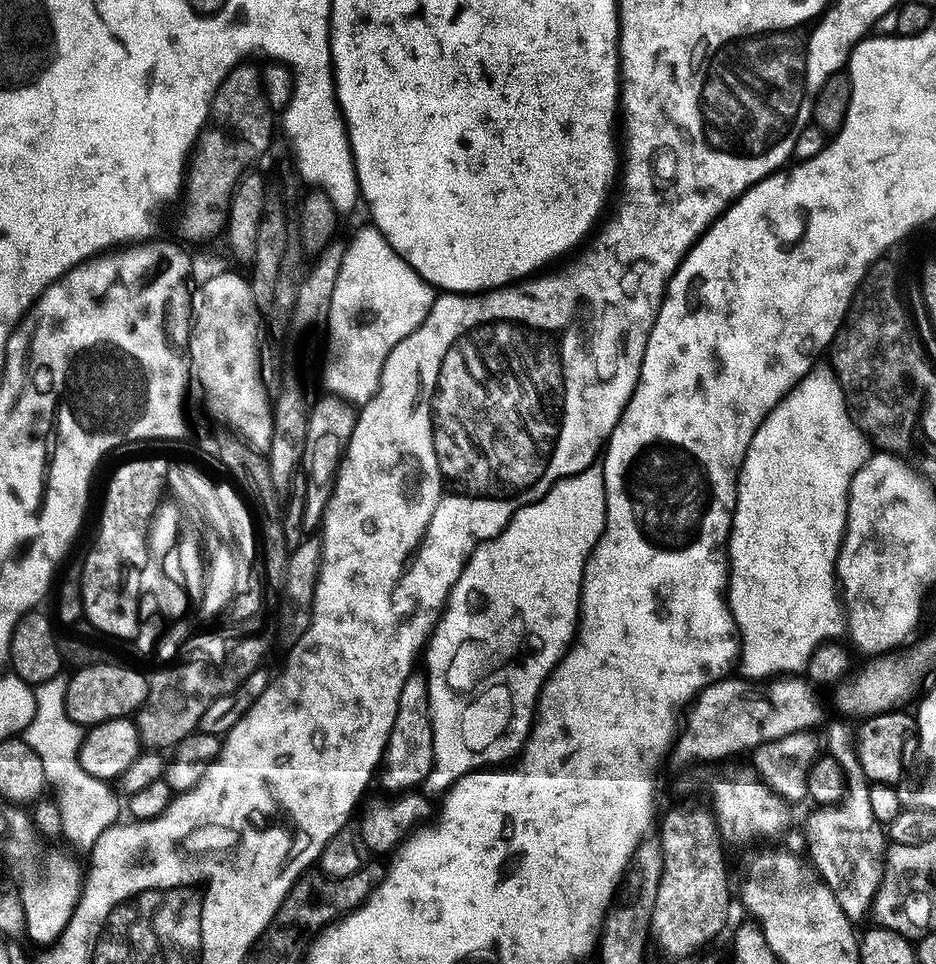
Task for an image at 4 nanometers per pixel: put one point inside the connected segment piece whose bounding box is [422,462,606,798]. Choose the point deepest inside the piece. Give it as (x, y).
(512, 615)

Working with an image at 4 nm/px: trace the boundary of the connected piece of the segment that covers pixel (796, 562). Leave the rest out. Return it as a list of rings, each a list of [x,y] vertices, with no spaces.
[[[820,366],[812,367],[800,381],[796,383],[796,387],[792,388],[788,393],[782,398],[782,402],[778,402],[778,406],[774,406],[772,413],[763,420],[763,422],[758,426],[758,430],[754,434],[754,438],[750,442],[750,446],[746,450],[744,455],[744,464],[740,468],[738,473],[738,479],[736,482],[736,509],[732,515],[732,533],[728,535],[728,542],[726,545],[726,555],[728,557],[728,587],[726,589],[726,595],[728,597],[728,609],[732,611],[732,617],[736,623],[736,630],[740,634],[740,654],[738,657],[738,668],[741,668],[743,675],[747,677],[749,681],[760,682],[765,678],[779,677],[781,674],[796,674],[801,670],[807,669],[808,659],[810,654],[816,649],[819,644],[825,642],[835,641],[837,638],[843,637],[846,632],[846,625],[844,622],[844,609],[842,607],[842,601],[838,595],[838,581],[836,579],[836,559],[840,553],[840,546],[844,543],[844,523],[848,521],[848,491],[852,485],[852,479],[854,474],[858,474],[858,470],[861,466],[868,461],[870,455],[870,441],[864,434],[863,428],[860,427],[857,417],[854,415],[848,400],[844,396],[844,391],[842,386],[838,382],[835,372],[832,371],[831,367]]]

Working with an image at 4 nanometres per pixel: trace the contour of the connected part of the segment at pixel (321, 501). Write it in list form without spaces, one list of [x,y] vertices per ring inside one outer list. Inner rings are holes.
[[[337,394],[322,397],[317,404],[315,401],[308,409],[306,446],[302,463],[302,473],[308,483],[305,509],[302,511],[302,524],[305,529],[316,530],[321,527],[324,511],[332,497],[332,488],[336,485],[336,475],[344,460],[344,452],[348,449],[350,434],[354,434],[357,415],[357,409]]]

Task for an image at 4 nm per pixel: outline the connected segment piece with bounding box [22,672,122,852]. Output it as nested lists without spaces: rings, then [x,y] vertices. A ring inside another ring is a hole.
[[[65,673],[56,675],[42,684],[35,685],[35,714],[22,733],[22,738],[27,742],[32,750],[38,754],[42,761],[42,768],[45,783],[52,791],[55,790],[54,799],[59,810],[59,817],[62,818],[63,839],[69,841],[76,849],[90,852],[94,842],[101,837],[102,833],[114,823],[119,821],[120,812],[122,814],[122,804],[116,798],[117,793],[107,781],[94,778],[93,775],[86,773],[79,762],[80,744],[83,740],[83,727],[73,722],[65,712],[66,686],[68,676]]]

